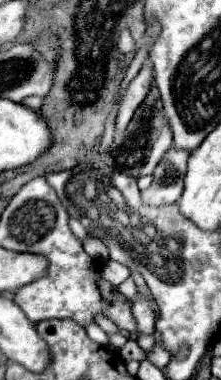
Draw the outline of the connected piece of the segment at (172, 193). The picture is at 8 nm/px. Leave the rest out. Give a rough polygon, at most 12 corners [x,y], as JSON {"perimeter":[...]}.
{"perimeter":[[171,147],[143,191],[147,205],[175,203],[187,173],[185,149]]}

